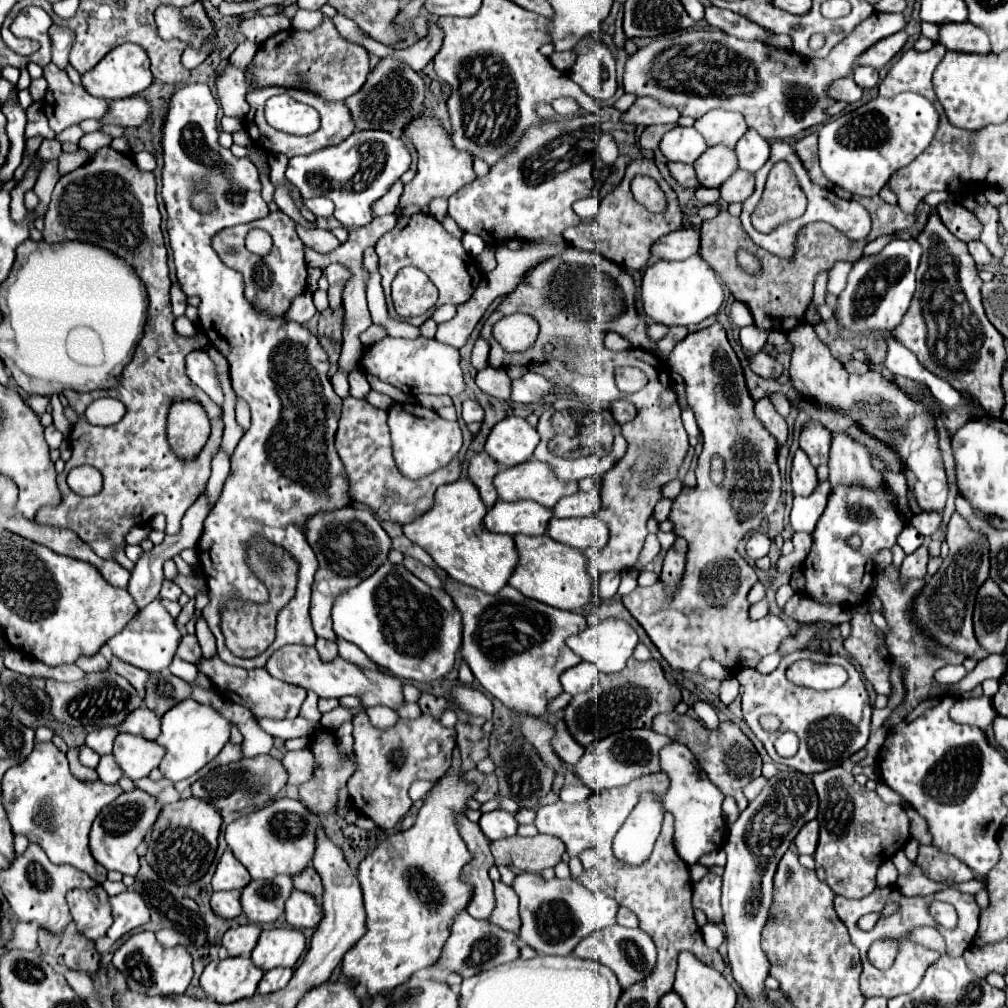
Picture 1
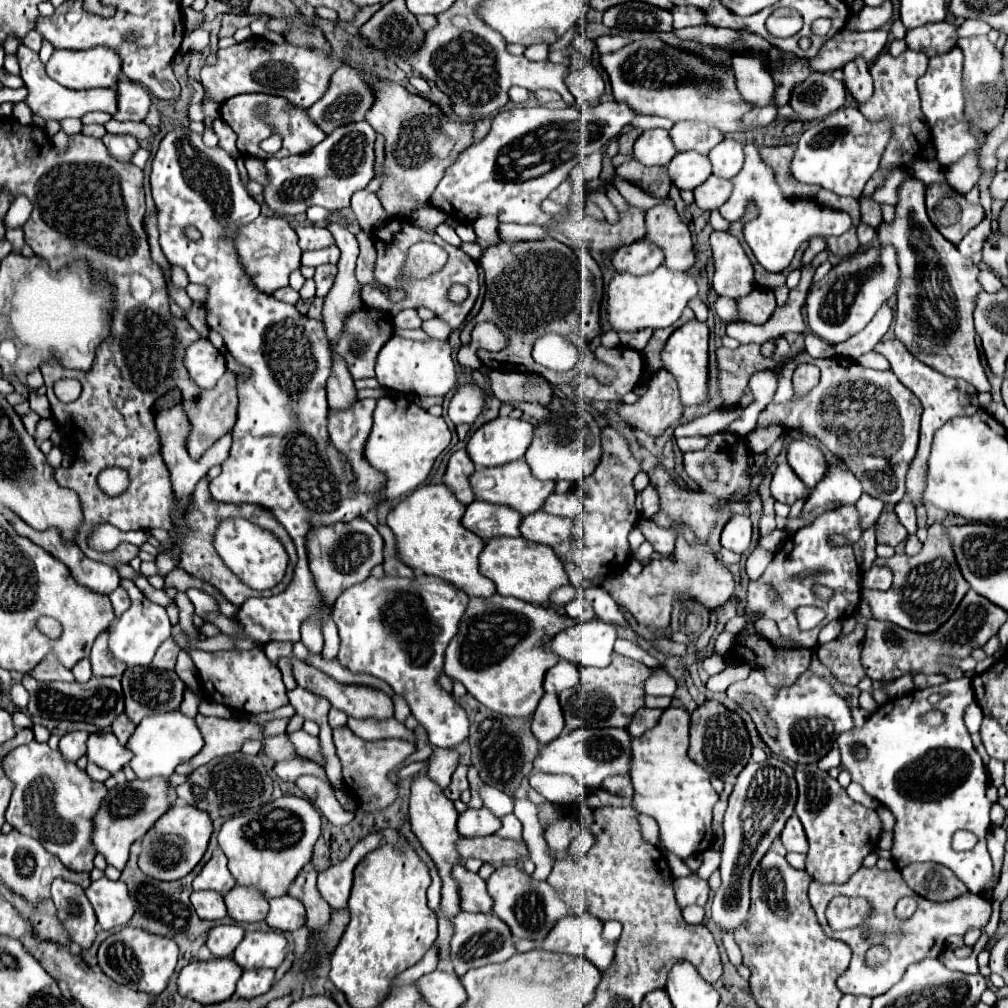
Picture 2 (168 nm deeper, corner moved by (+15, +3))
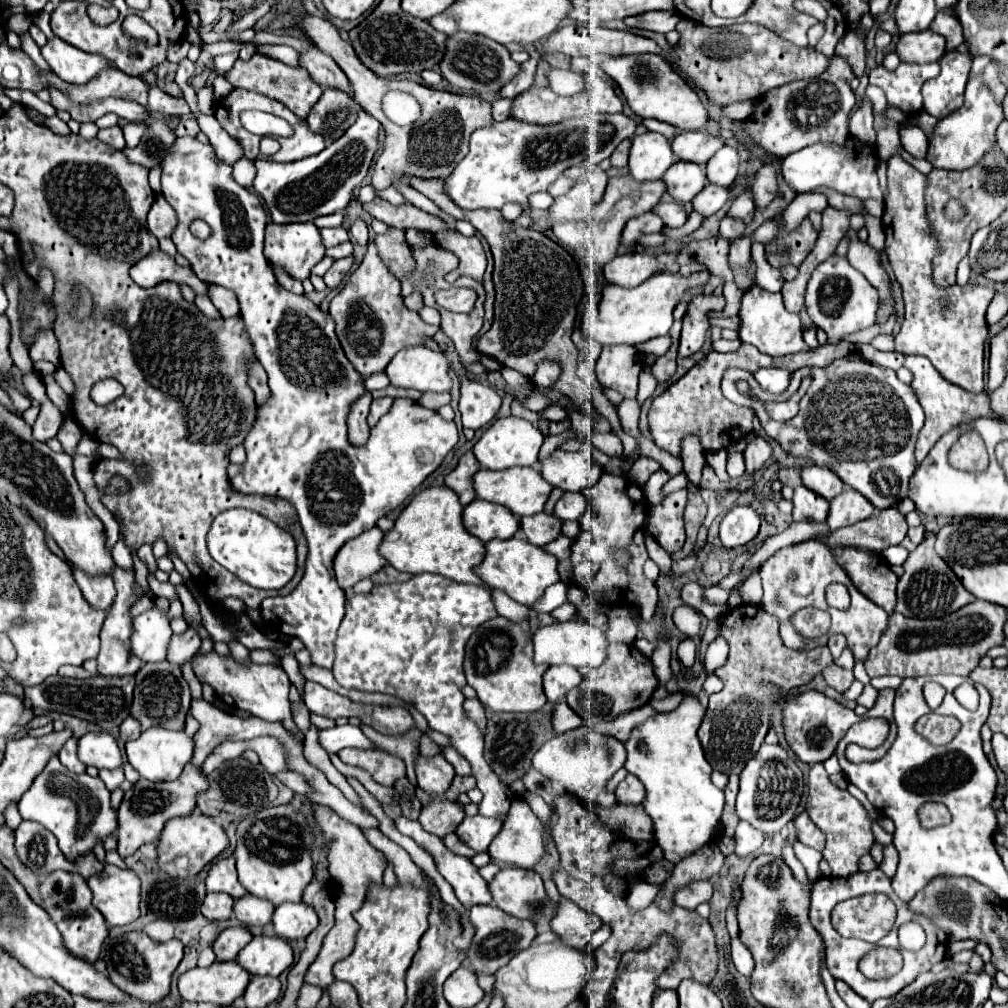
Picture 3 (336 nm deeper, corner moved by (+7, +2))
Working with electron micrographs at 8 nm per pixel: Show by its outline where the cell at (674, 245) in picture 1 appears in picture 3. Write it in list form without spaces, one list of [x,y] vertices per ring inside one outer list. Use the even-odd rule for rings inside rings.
[[[629,252],[623,256],[615,256],[609,264],[605,264],[605,278],[611,284],[619,286],[637,286],[651,278],[659,270],[659,262],[649,252]]]

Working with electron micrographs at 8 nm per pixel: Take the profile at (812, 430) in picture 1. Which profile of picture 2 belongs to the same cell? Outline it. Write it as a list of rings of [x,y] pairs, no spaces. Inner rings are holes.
[[[793,441],[787,451],[787,463],[795,475],[809,487],[815,489],[821,483],[821,477],[827,473],[827,459],[819,447],[807,441]]]

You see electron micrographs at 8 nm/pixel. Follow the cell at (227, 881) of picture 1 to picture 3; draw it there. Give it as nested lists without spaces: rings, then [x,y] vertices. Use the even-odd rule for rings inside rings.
[[[233,856],[215,862],[209,868],[205,884],[207,884],[207,892],[225,892],[225,894],[233,896],[235,900],[247,894],[247,890],[237,880],[237,870],[235,870],[235,858]]]

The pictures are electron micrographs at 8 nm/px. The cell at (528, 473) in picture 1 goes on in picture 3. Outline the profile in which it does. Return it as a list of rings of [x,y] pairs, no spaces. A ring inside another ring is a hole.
[[[513,466],[513,468],[507,468],[507,470],[499,470],[499,472],[481,468],[475,474],[475,478],[473,478],[473,486],[475,486],[475,492],[477,492],[479,500],[503,504],[503,506],[507,506],[519,518],[543,512],[543,506],[549,500],[549,494],[553,490],[553,486],[549,486],[541,478],[539,470],[535,470],[531,466],[529,468],[525,468],[525,466]]]

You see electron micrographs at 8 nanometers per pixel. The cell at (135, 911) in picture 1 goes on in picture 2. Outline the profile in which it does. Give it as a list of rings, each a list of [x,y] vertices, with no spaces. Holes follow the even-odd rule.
[[[107,877],[93,881],[85,889],[101,929],[115,929],[129,923],[135,913],[127,885],[123,881],[111,881]]]

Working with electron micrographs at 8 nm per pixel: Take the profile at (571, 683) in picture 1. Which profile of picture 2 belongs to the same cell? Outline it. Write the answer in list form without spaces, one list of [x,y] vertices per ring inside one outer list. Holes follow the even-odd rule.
[[[559,661],[545,673],[543,689],[545,693],[561,693],[579,683],[579,669],[569,661]]]

